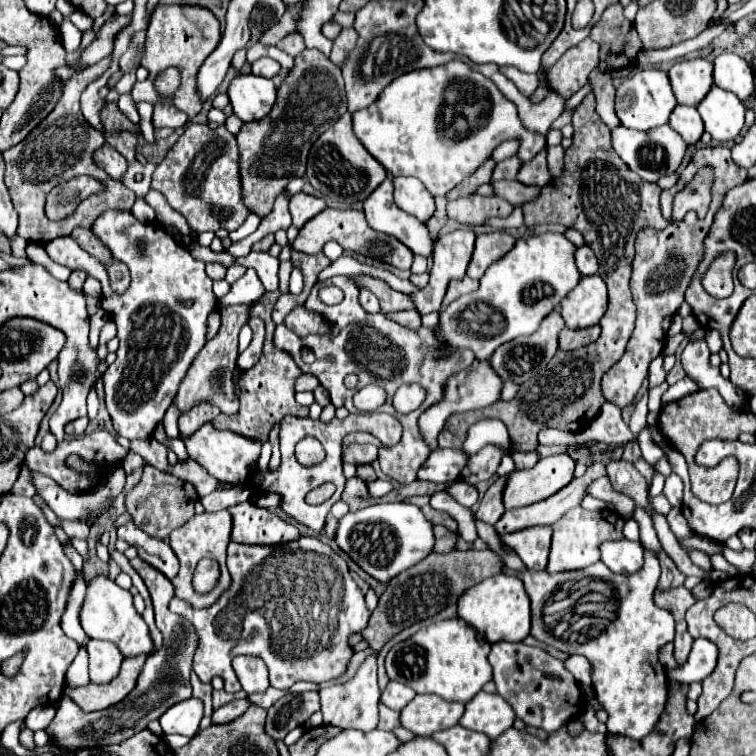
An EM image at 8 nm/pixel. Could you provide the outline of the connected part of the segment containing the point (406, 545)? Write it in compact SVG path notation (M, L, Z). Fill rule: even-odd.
M408 502L376 504L358 512L348 512L340 518L334 540L364 572L380 582L390 582L396 574L426 558L434 546L432 524L418 506Z

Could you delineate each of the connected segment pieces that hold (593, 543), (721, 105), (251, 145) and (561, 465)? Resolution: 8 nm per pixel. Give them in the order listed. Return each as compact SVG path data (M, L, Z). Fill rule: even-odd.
M572 508L560 522L554 522L554 536L552 536L552 550L548 560L548 572L564 572L564 570L580 570L600 560L598 546L606 540L622 540L622 518L614 512L602 510L602 512L588 512L584 508Z
M712 86L706 98L698 104L698 112L704 120L704 130L712 134L716 142L734 140L744 126L744 106L736 94Z
M304 50L282 80L274 108L260 122L248 122L236 134L240 148L240 184L244 204L260 218L268 216L274 198L292 178L304 176L306 158L316 138L346 112L346 94L340 68L318 50Z
M566 452L542 458L534 468L516 470L508 476L502 490L502 502L506 510L530 506L556 494L560 488L570 484L572 478L574 460Z

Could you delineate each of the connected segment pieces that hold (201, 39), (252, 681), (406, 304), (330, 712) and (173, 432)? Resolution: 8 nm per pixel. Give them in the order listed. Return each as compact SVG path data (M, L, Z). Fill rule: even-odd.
M158 4L152 10L150 24L146 30L146 52L142 58L142 66L148 70L146 82L136 82L132 86L132 100L134 102L158 102L158 94L154 90L154 78L156 74L166 66L178 66L182 70L182 86L174 98L174 104L184 110L190 118L194 118L202 110L200 94L196 94L196 74L204 60L212 54L212 50L218 46L222 34L220 34L220 22L218 18L204 6L180 6L180 4Z
M236 656L232 660L236 676L242 684L242 690L252 696L256 692L264 692L268 684L268 668L264 666L262 658L256 656Z
M358 276L356 280L364 280L364 286L368 286L378 296L380 310L384 314L394 312L394 310L410 310L410 308L414 308L414 304L408 298L408 294L402 294L402 292L392 290L382 280L376 280L376 278L370 278L370 276Z
M370 654L358 668L356 676L346 684L338 684L332 688L320 688L320 710L324 714L324 724L338 728L356 728L356 730L372 730L378 724L378 702L380 690L376 682L376 654Z
M170 404L164 416L164 428L170 438L178 438L178 418L180 418L180 410L176 410L176 404Z

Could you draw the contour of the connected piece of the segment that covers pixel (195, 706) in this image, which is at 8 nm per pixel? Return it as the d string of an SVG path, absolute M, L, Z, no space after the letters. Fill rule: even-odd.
M188 698L178 702L160 716L160 726L164 734L182 734L192 738L198 732L202 720L202 702L198 698Z

